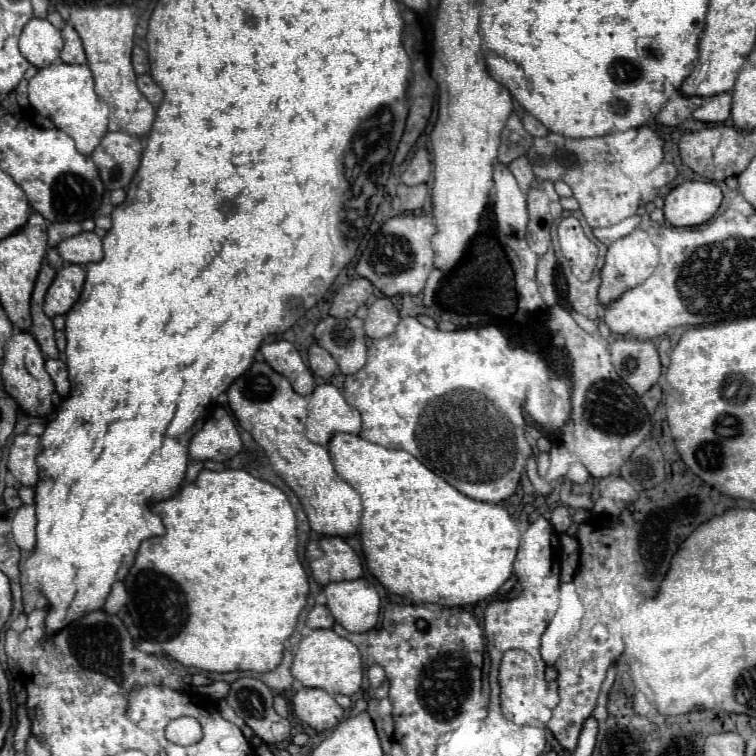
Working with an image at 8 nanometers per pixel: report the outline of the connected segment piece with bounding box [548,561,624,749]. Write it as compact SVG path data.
M592 561L584 567L580 567L580 575L576 577L576 583L584 583L584 585L576 585L580 599L586 607L586 615L582 621L582 629L580 633L566 645L562 657L554 663L554 667L558 669L558 689L560 689L560 703L558 707L552 711L552 719L548 721L548 729L554 733L556 741L564 747L564 749L574 749L578 743L578 735L584 727L584 721L592 715L594 707L596 707L596 699L600 693L600 685L606 679L606 671L620 659L622 651L624 651L624 643L622 643L622 635L614 635L616 627L618 627L618 619L614 617L616 611L612 607L612 601L608 599L612 589L608 587L610 583L606 581L606 571L614 573L612 569L616 569L616 565L608 565L608 561Z

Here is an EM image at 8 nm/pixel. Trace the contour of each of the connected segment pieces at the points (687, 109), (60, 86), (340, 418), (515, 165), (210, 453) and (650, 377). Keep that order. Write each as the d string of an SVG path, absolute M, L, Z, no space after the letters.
M676 95L672 97L662 111L656 115L656 121L662 125L680 125L684 119L688 119L694 109L698 109L704 103L702 97L688 97L688 95Z
M58 63L40 69L28 83L30 105L44 117L50 117L60 131L66 131L82 155L90 155L108 133L108 105L94 91L94 79L88 65Z
M318 385L312 395L308 395L308 407L310 413L306 421L306 437L312 443L326 447L338 433L360 433L360 411L348 405L334 385Z
M518 157L518 159L514 159L508 167L510 167L510 171L514 173L514 177L516 177L518 185L522 187L522 191L526 193L526 191L532 187L532 183L534 183L534 173L532 173L530 161L528 161L526 157Z
M222 407L212 411L204 427L190 441L190 457L200 461L226 461L232 459L240 449L242 441L238 429L228 411Z
M616 339L610 345L612 363L618 375L638 393L644 395L660 379L660 359L652 341Z

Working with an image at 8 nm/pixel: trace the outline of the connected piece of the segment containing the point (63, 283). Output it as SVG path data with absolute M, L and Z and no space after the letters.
M66 265L62 267L48 293L46 293L46 301L44 301L44 313L52 319L56 315L66 315L74 303L78 301L82 287L84 287L84 279L86 279L86 271L80 265Z

